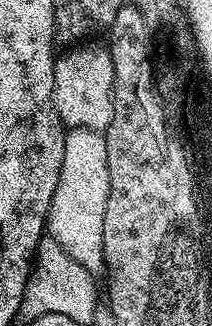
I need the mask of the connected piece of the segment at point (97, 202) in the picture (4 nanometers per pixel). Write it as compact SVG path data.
M71 128L64 143L64 163L60 167L60 179L52 195L50 209L46 213L48 235L90 273L103 272L104 259L104 211L108 211L108 151L101 132Z

